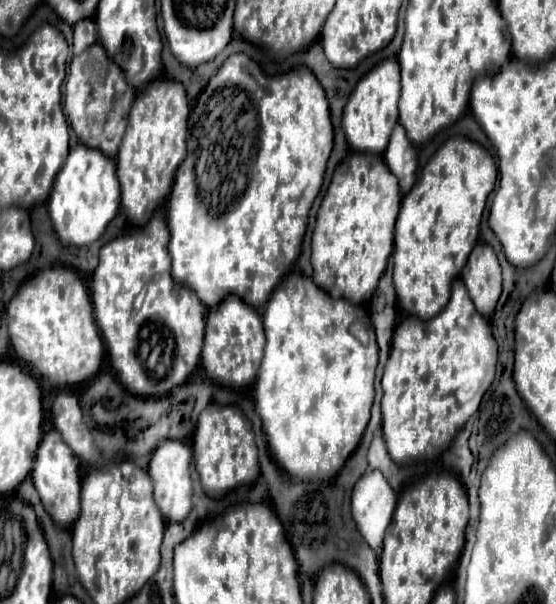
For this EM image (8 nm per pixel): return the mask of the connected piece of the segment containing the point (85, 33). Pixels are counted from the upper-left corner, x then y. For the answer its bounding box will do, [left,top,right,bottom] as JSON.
[74,18,98,54]

